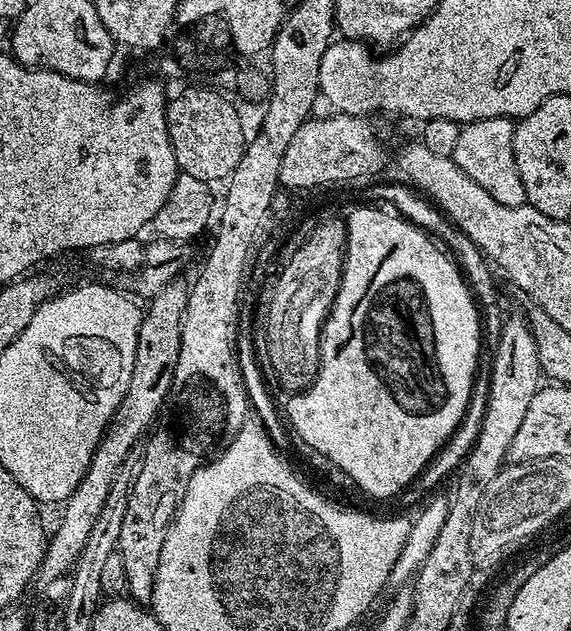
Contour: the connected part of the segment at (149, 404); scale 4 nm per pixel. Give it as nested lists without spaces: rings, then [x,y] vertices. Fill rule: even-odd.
[[[180,278],[171,280],[157,296],[151,297],[149,304],[152,305],[143,313],[128,389],[124,396],[119,397],[117,404],[120,405],[115,405],[112,423],[105,428],[104,437],[98,442],[90,458],[90,466],[82,482],[78,482],[76,489],[63,501],[64,513],[61,514],[56,529],[53,532],[51,529],[47,537],[44,556],[36,571],[37,585],[47,586],[55,580],[63,580],[76,567],[82,554],[82,546],[86,546],[86,538],[90,538],[90,530],[106,502],[106,494],[110,494],[110,486],[113,485],[122,462],[141,443],[145,432],[153,425],[173,391],[172,375],[180,353],[180,327],[184,321],[189,290],[189,285],[182,281]]]

